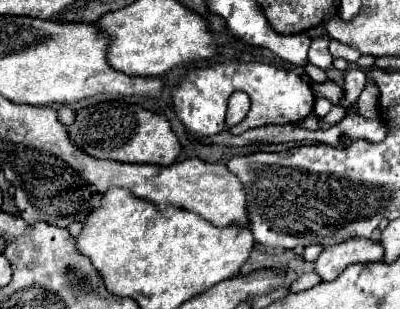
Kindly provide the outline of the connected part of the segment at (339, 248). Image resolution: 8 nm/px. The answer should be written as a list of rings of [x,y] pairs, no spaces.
[[[351,239],[333,247],[325,247],[315,261],[315,271],[323,281],[337,279],[345,267],[353,263],[371,263],[383,259],[381,241],[373,239]]]

